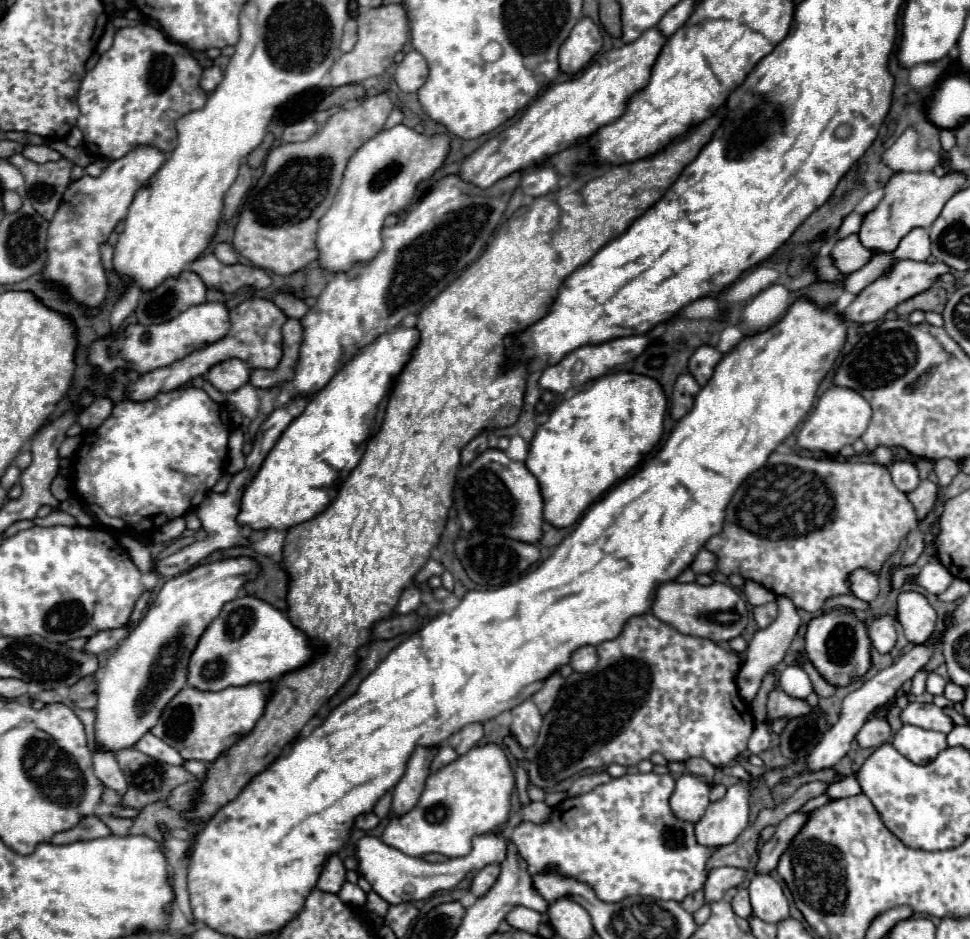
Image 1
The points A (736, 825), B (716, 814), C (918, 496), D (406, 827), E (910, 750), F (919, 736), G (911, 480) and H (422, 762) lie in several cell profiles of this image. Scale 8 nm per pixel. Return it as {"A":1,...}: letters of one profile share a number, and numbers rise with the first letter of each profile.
{"A":1,"B":1,"C":2,"D":3,"E":4,"F":4,"G":5,"H":6}

